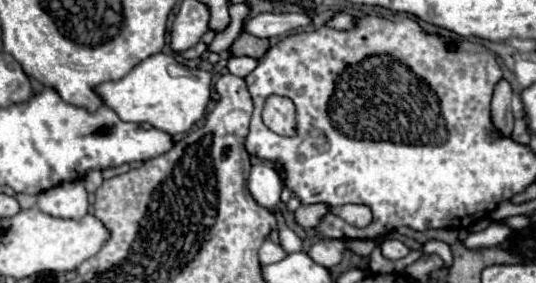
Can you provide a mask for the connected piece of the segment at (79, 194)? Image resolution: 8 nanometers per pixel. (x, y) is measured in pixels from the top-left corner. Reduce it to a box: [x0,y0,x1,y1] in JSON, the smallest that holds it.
[37,181,89,219]

